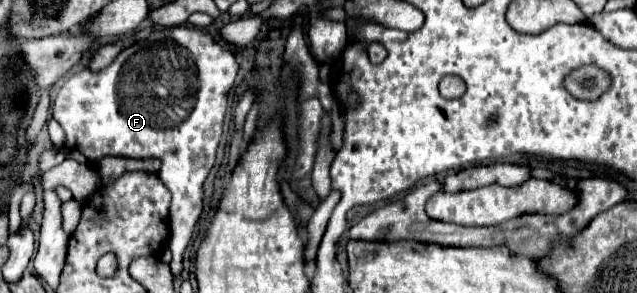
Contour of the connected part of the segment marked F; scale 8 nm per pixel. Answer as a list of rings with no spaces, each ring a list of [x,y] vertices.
[[[191,25],[161,29],[157,33],[151,33],[147,39],[137,41],[137,45],[133,43],[135,39],[123,37],[117,43],[99,47],[99,51],[95,51],[91,57],[91,63],[87,67],[89,71],[85,69],[73,75],[59,89],[59,95],[53,103],[53,113],[65,131],[67,159],[75,159],[77,163],[89,167],[97,167],[97,161],[101,161],[103,157],[123,157],[123,159],[155,157],[161,161],[161,179],[173,195],[169,211],[169,229],[171,229],[169,249],[173,253],[171,271],[173,275],[179,275],[183,269],[183,251],[191,241],[193,229],[201,217],[203,181],[207,179],[207,173],[215,163],[215,151],[221,139],[223,117],[227,109],[227,95],[235,83],[239,65],[231,51],[221,47],[211,35]]]

